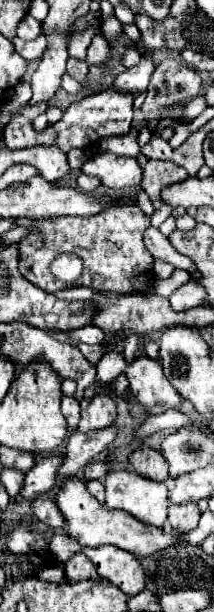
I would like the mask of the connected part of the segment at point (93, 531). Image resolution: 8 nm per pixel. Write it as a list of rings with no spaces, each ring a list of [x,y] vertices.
[[[70,477],[64,487],[56,495],[56,503],[60,511],[64,513],[66,529],[84,547],[100,547],[100,545],[116,545],[128,553],[134,553],[136,557],[152,555],[160,549],[166,549],[170,545],[178,545],[180,537],[174,529],[152,529],[152,525],[144,525],[142,521],[136,521],[130,513],[124,511],[110,511],[106,505],[98,503],[88,491],[86,483],[78,477]]]

